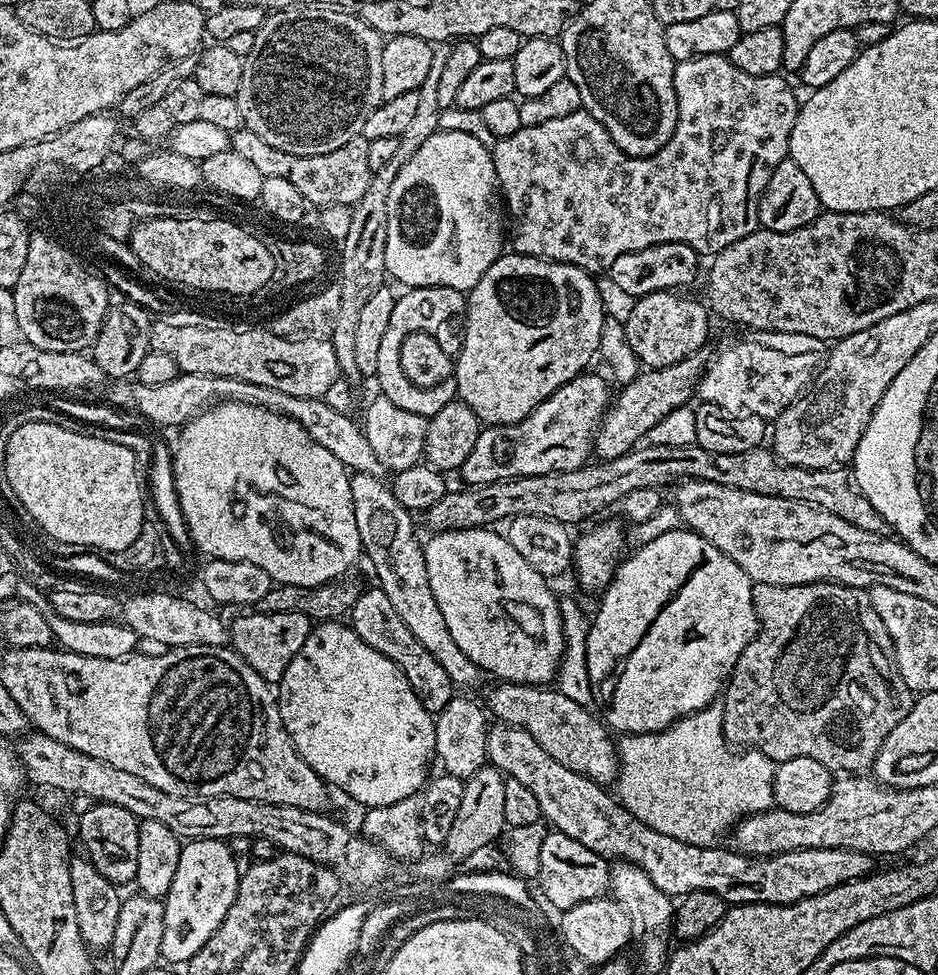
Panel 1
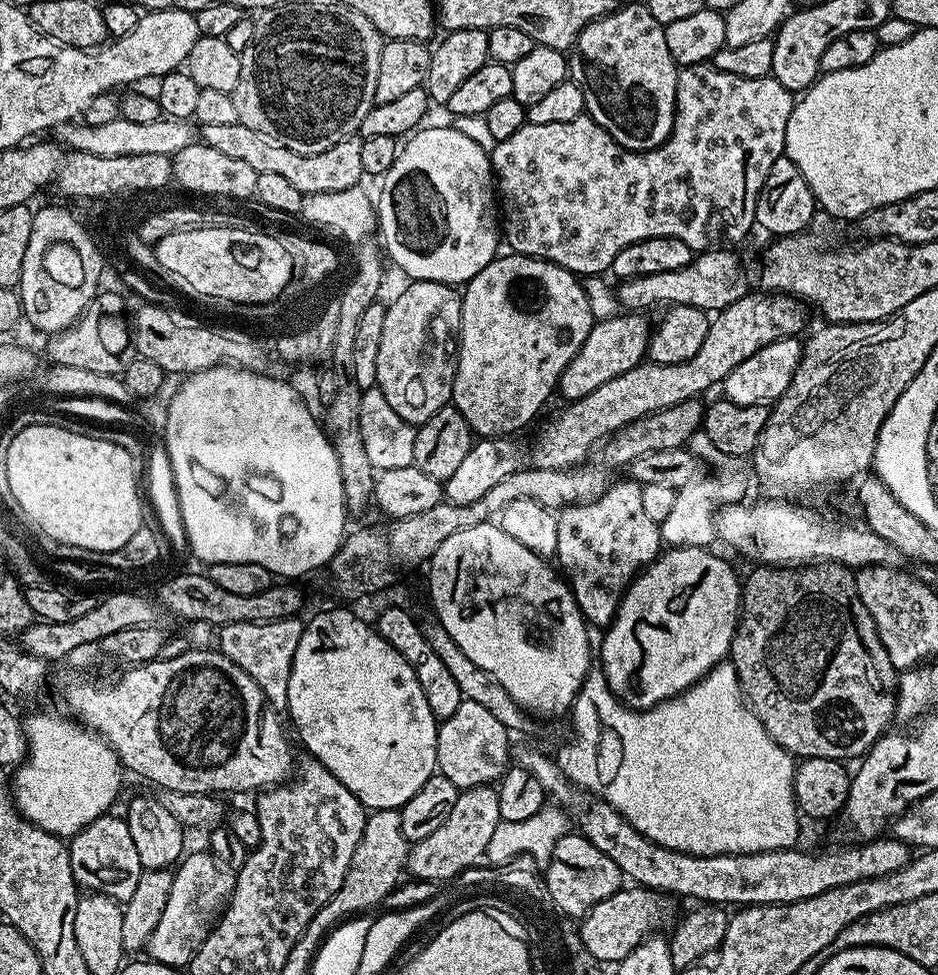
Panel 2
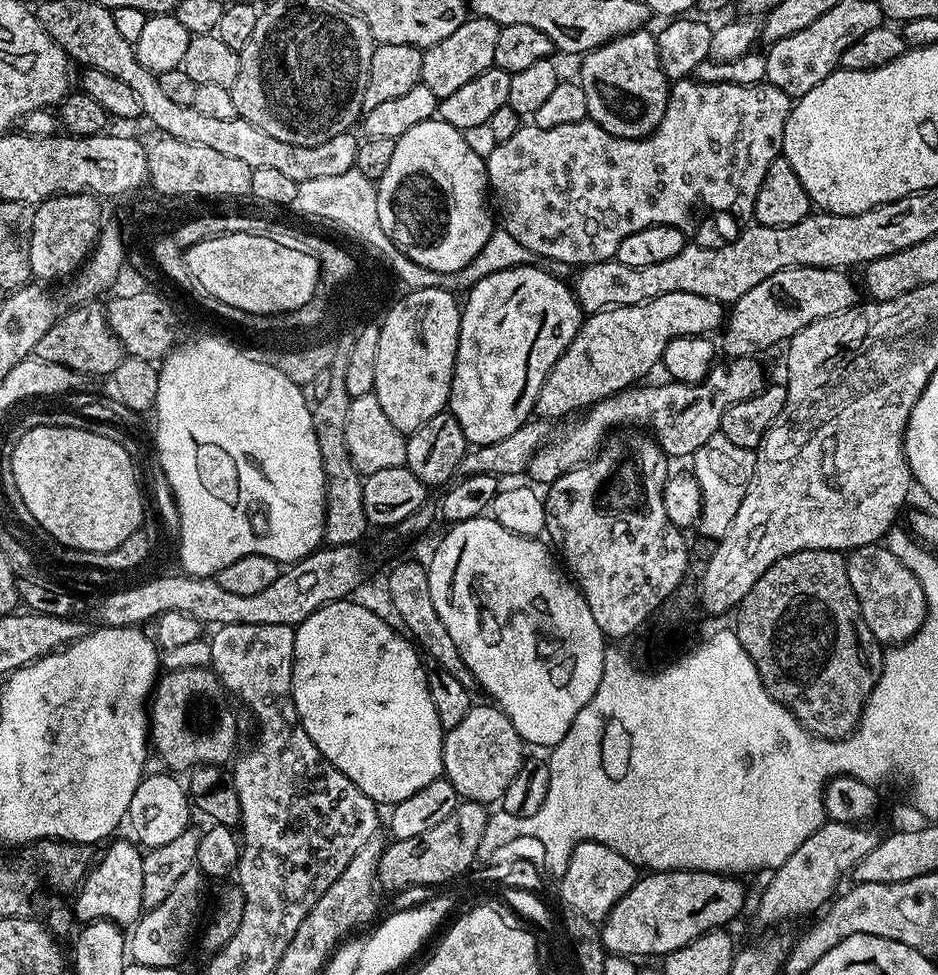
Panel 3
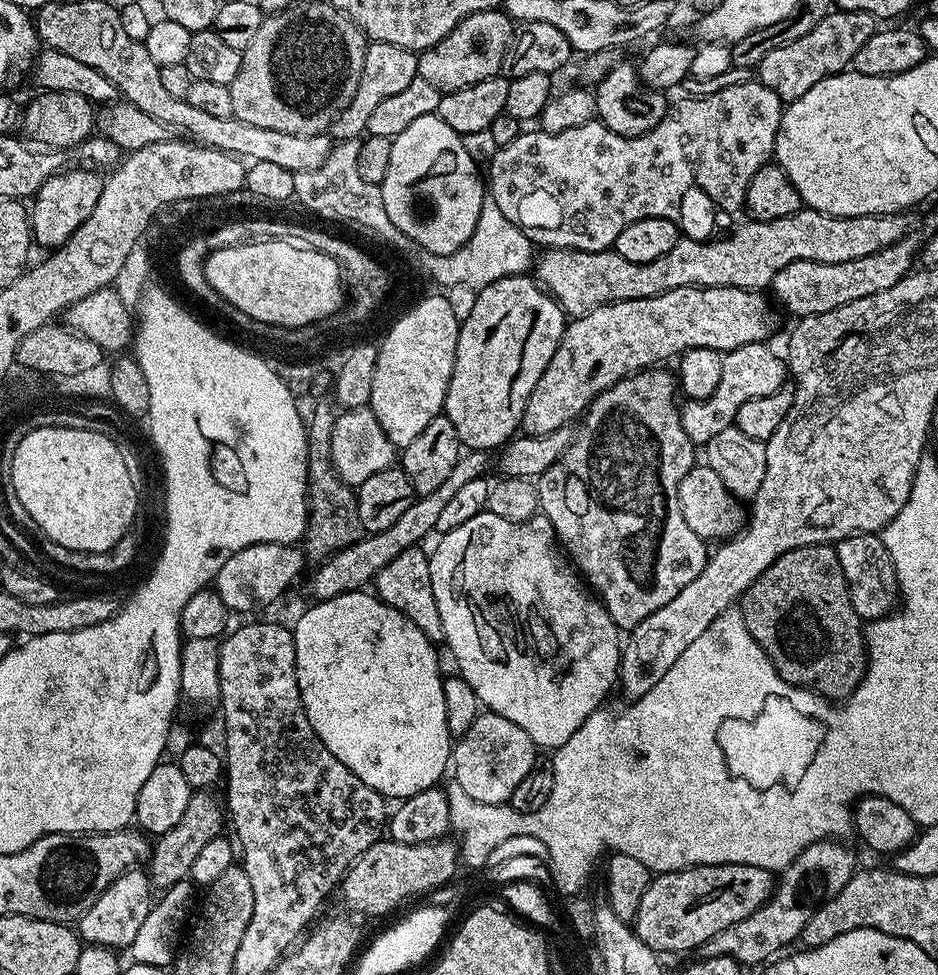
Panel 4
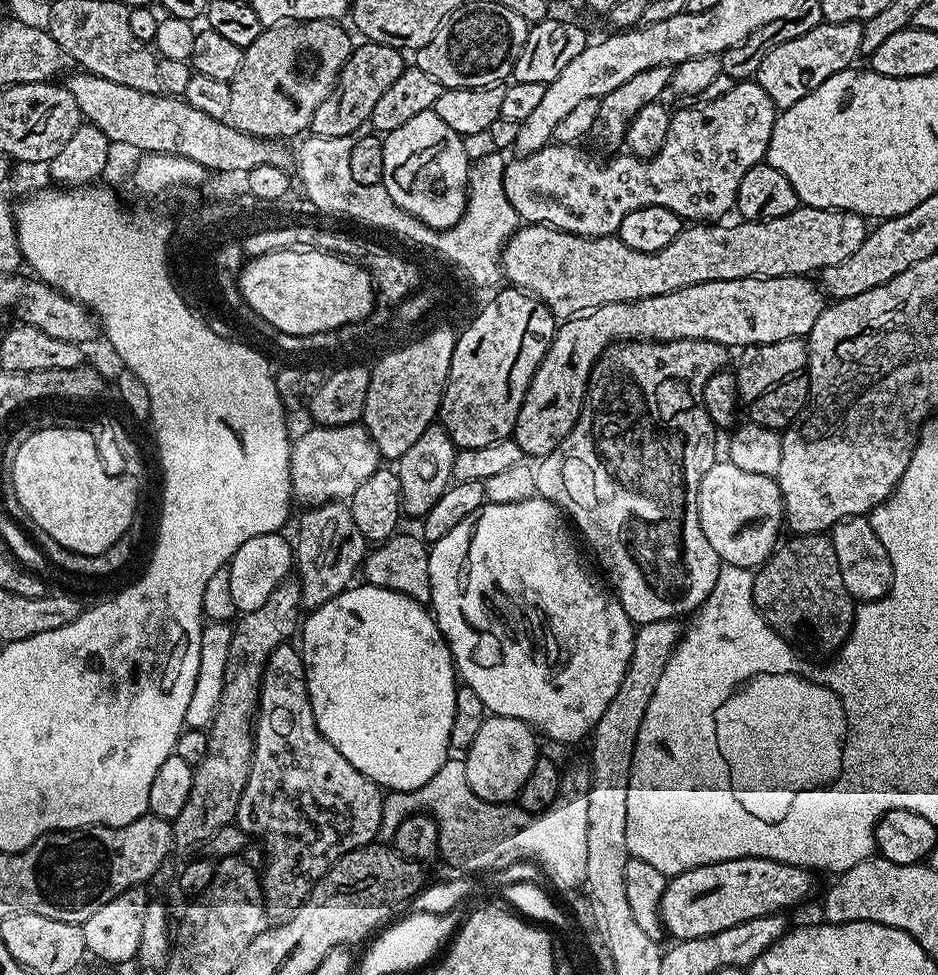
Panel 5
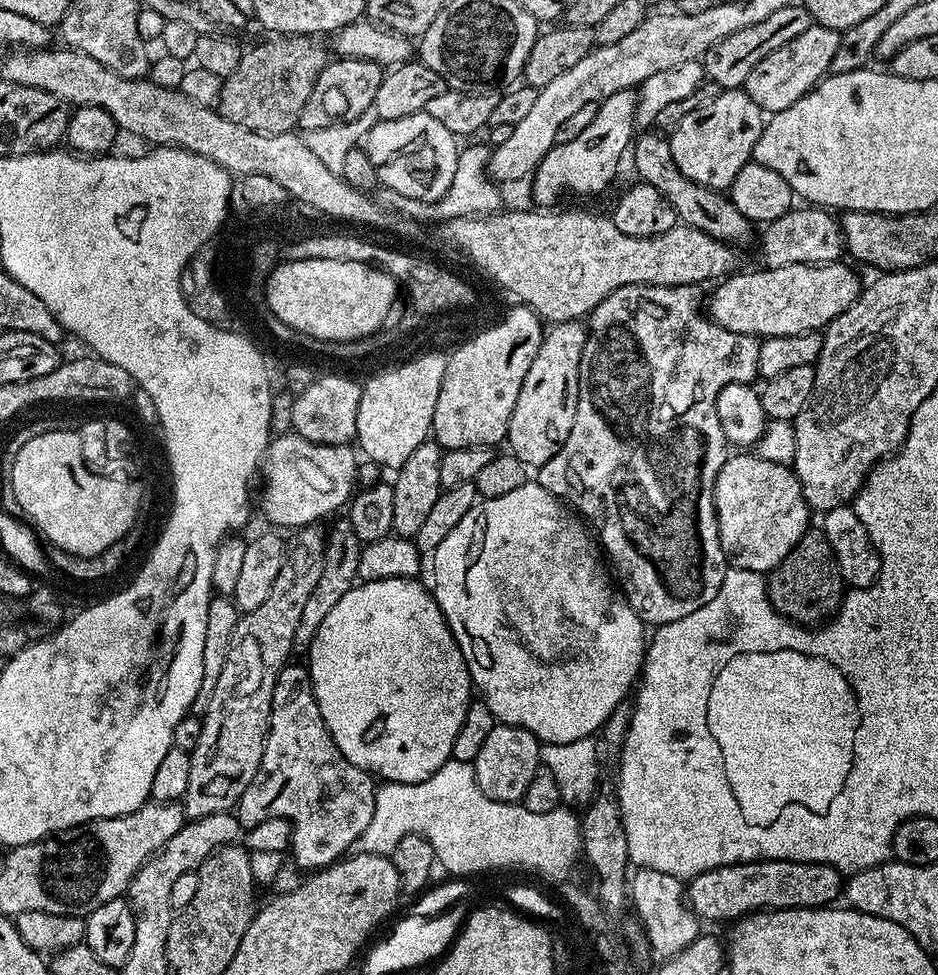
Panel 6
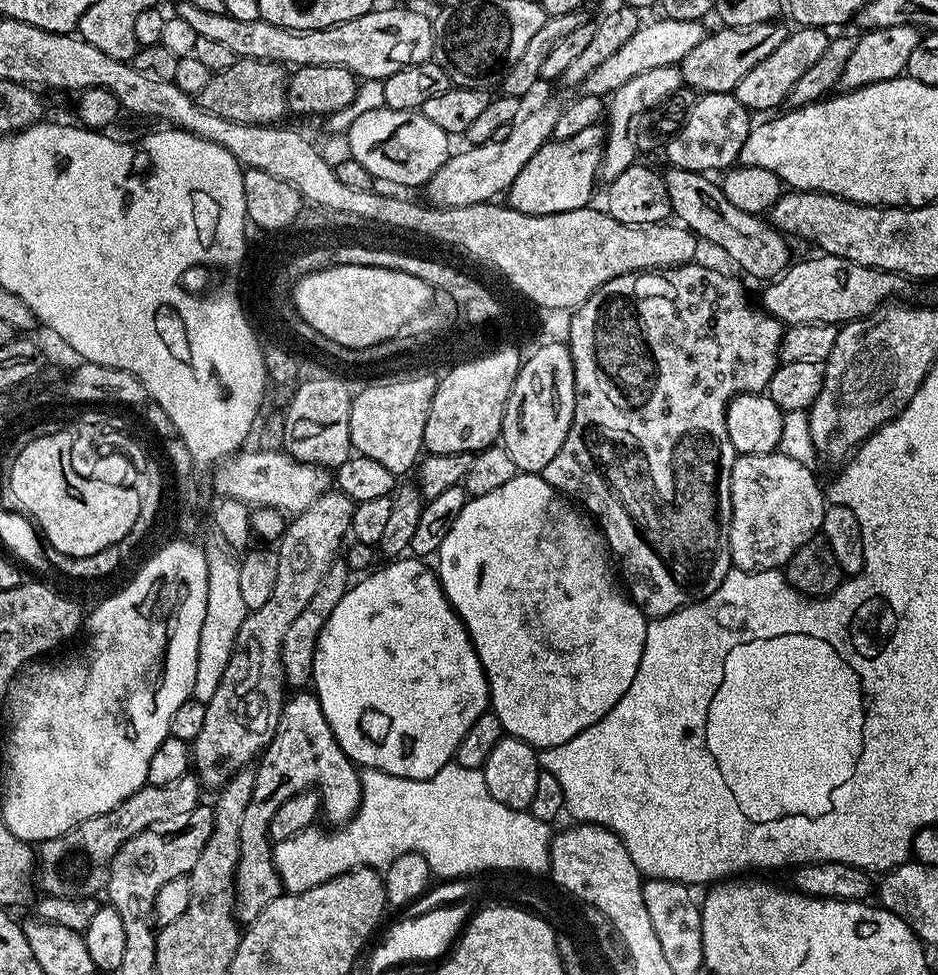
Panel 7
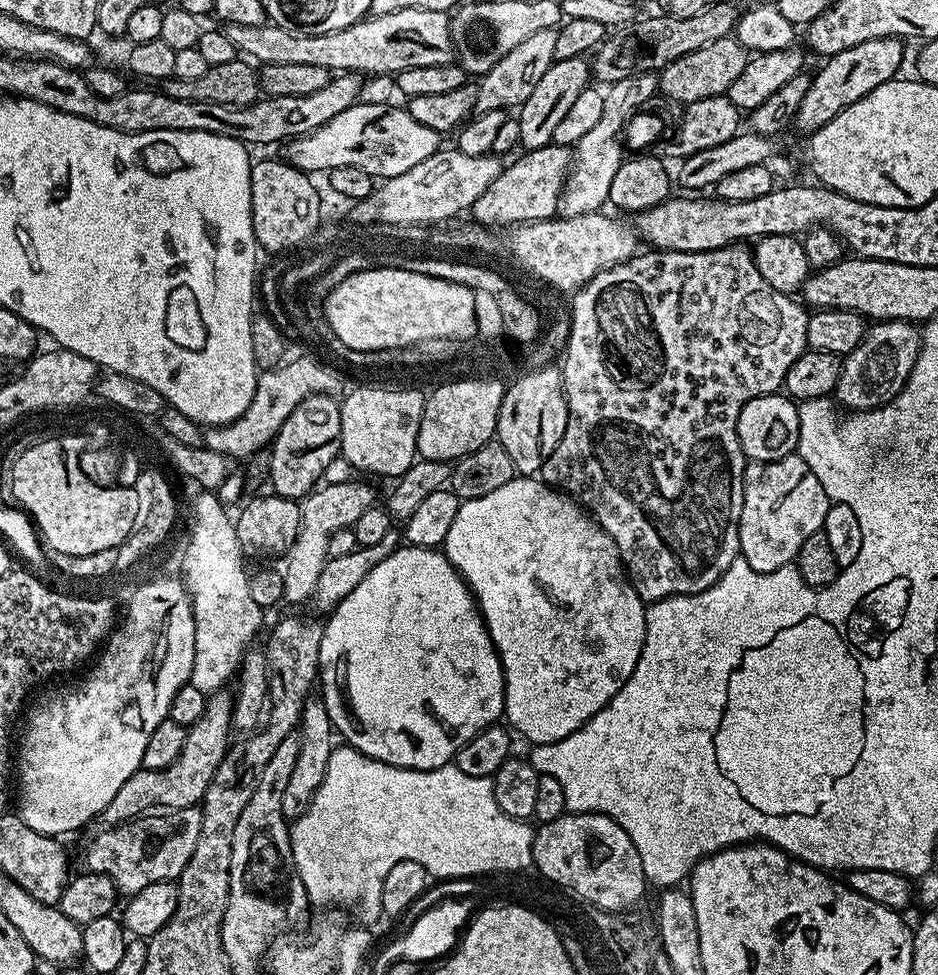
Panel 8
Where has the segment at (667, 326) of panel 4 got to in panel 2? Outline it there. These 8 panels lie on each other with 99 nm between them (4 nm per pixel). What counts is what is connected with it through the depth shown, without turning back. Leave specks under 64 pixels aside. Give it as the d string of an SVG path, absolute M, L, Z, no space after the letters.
M624 314L628 316L612 316L609 320L597 319L592 325L586 342L574 354L570 366L560 375L558 385L559 395L565 396L565 401L580 400L586 394L598 390L602 382L610 382L610 378L618 378L618 374L626 374L626 370L637 368L645 363L648 355L650 339L650 324L643 320L640 314Z

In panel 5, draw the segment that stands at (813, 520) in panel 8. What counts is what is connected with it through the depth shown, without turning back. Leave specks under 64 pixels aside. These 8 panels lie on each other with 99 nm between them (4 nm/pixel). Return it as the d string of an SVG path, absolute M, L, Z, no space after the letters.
M718 462L706 470L698 486L698 522L702 526L702 534L706 534L706 542L714 546L714 554L718 554L721 562L734 568L755 570L776 551L782 540L780 528L782 532L785 523L780 488L771 476L750 474L746 470L738 470L738 466L730 462Z

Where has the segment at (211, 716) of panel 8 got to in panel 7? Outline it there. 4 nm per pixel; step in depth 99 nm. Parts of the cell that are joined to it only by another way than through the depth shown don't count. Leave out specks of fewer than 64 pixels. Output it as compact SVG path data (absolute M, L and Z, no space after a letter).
M192 774L164 788L147 783L114 810L82 822L58 838L43 841L38 848L38 884L40 880L43 891L50 896L65 896L71 900L99 897L99 892L101 895L107 889L108 867L119 848L136 834L142 834L142 830L170 822L170 818L178 818L178 814L190 814L190 810L201 803L200 792L202 785Z

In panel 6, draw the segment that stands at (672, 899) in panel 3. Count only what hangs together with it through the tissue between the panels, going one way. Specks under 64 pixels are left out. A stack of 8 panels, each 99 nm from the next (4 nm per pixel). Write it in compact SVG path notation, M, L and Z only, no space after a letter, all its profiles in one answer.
M751 860L748 864L731 864L703 872L687 881L686 899L701 921L728 920L735 922L751 913L777 908L826 908L842 896L842 873L829 864L794 862L793 860Z

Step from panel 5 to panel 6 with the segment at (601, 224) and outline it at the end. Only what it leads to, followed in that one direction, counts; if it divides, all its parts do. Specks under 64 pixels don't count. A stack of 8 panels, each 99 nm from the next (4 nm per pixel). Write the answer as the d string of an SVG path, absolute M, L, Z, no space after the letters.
M740 88L722 90L714 102L690 110L670 132L670 150L678 170L694 182L717 190L731 189L738 170L752 160L752 151L762 134L766 114Z

